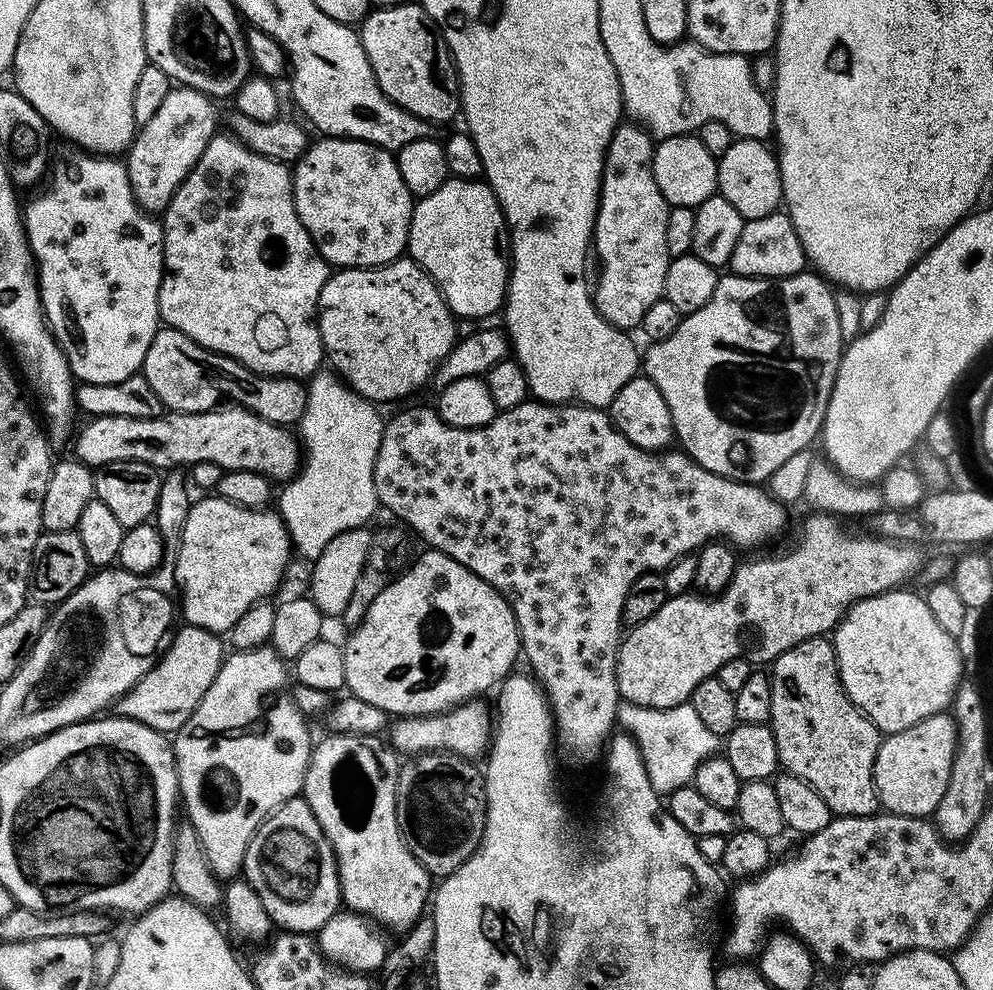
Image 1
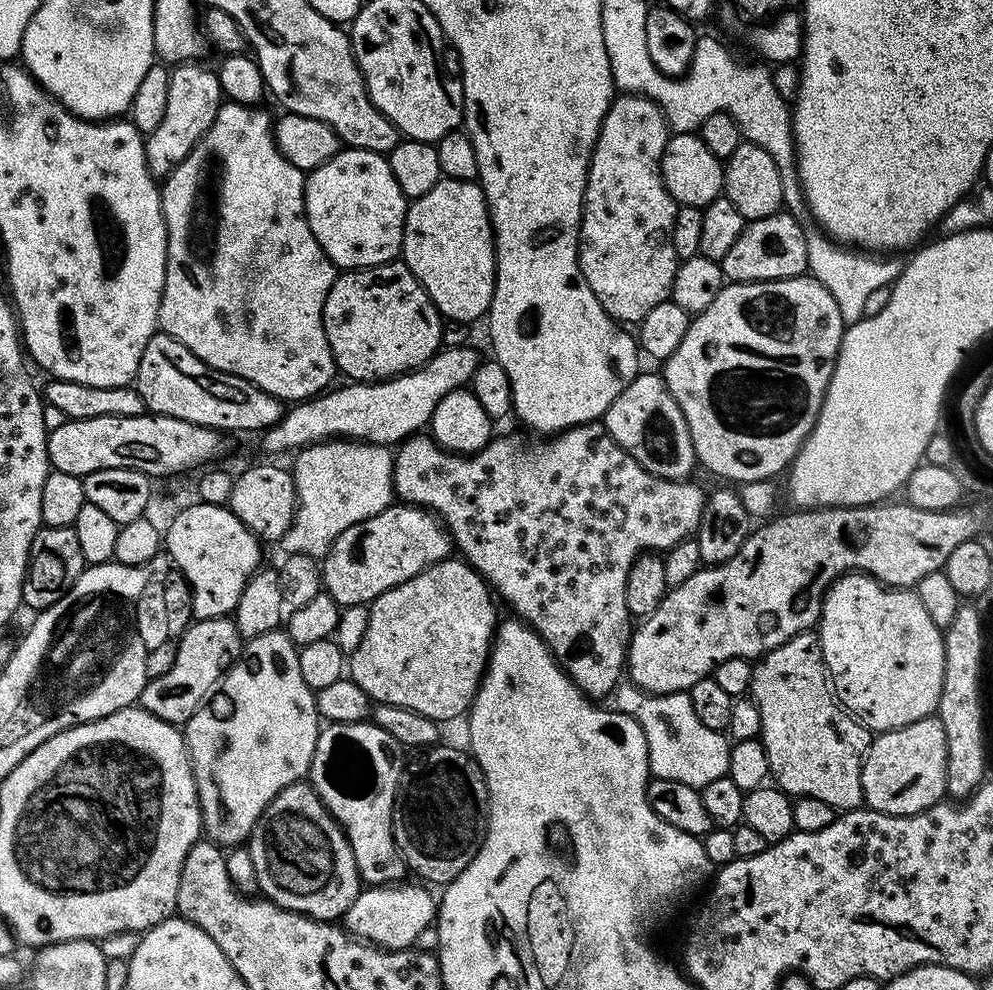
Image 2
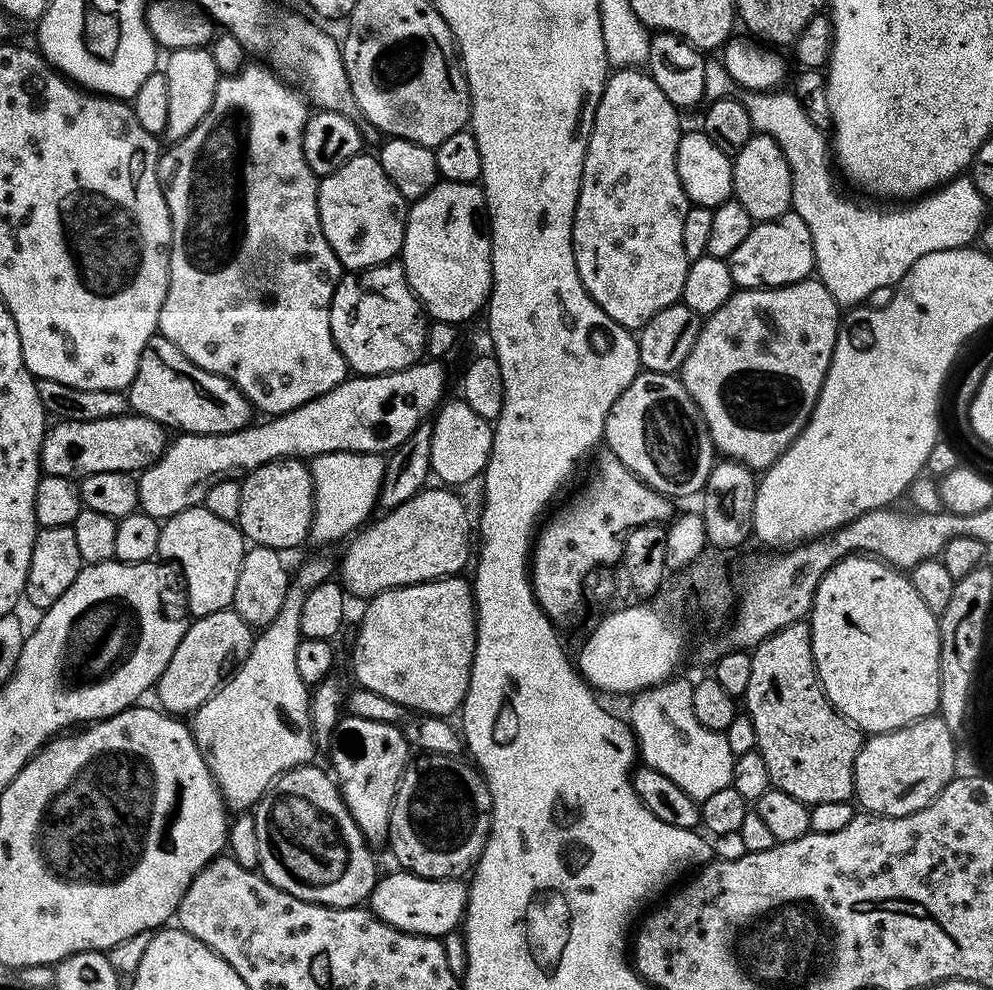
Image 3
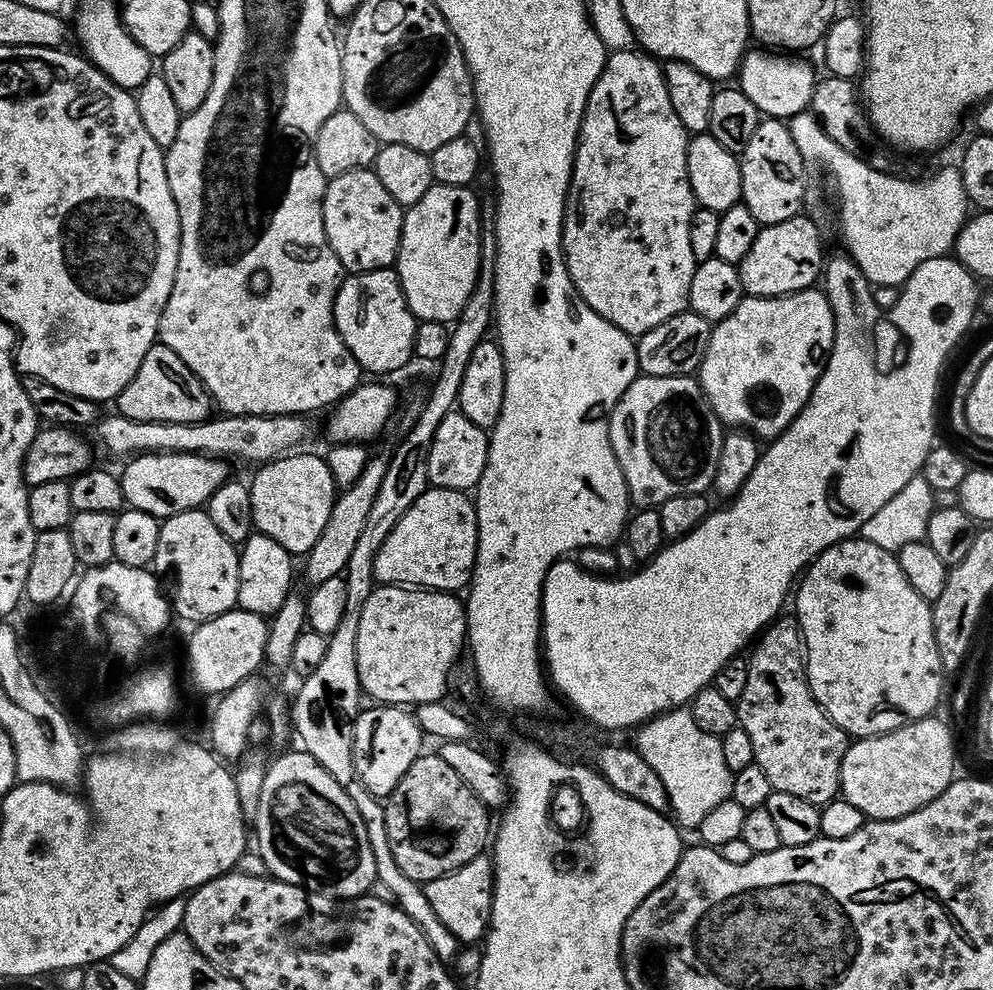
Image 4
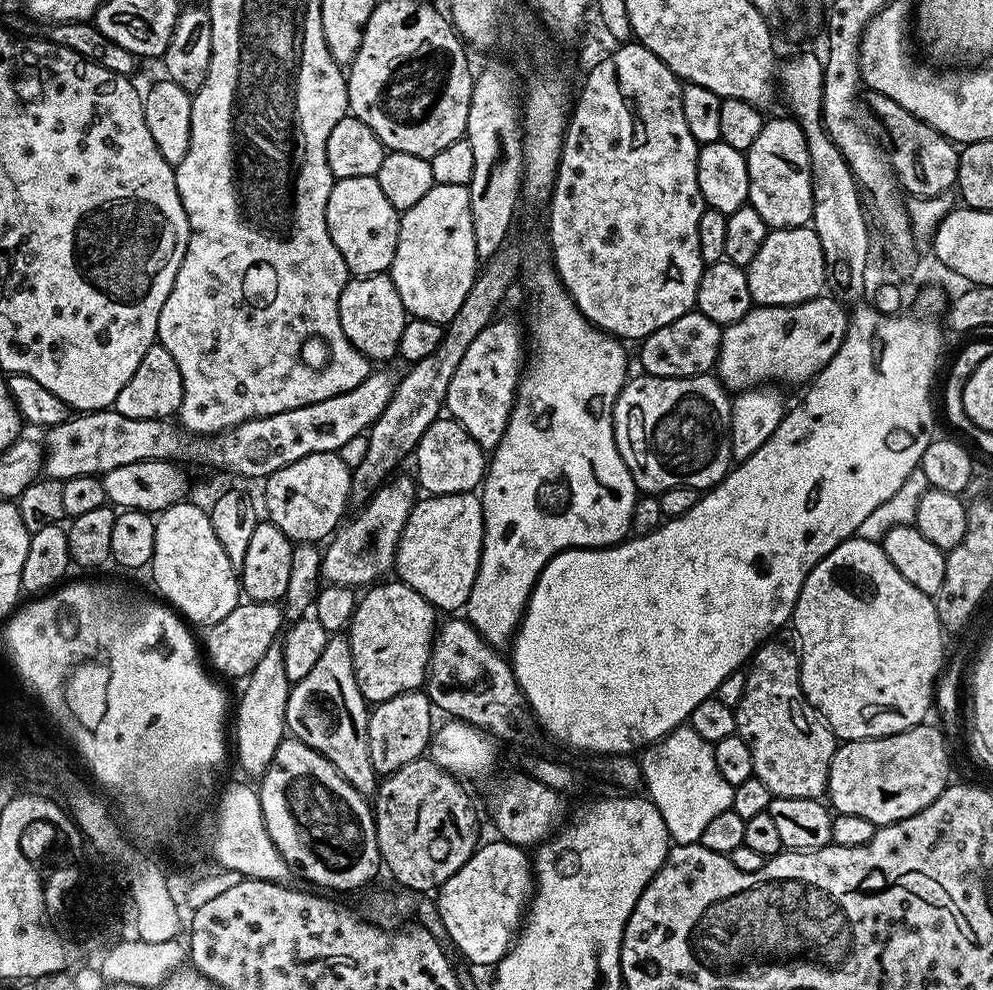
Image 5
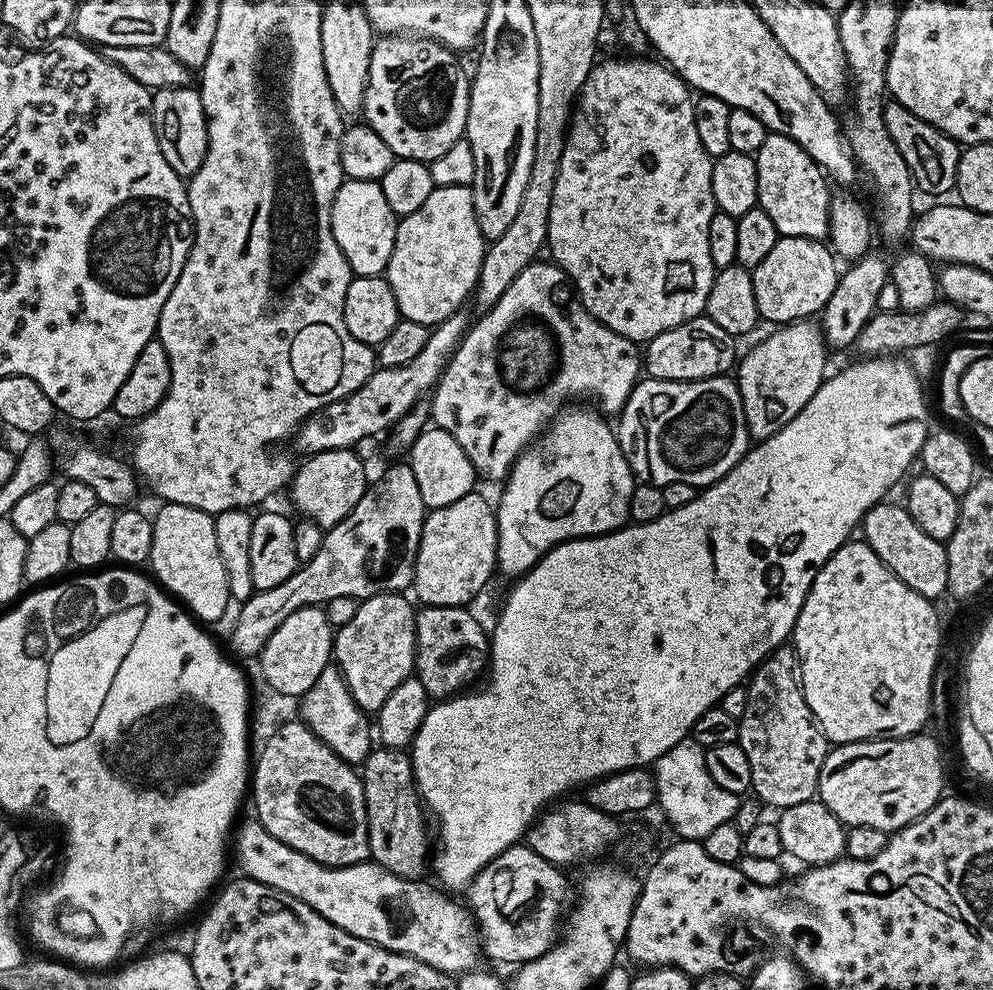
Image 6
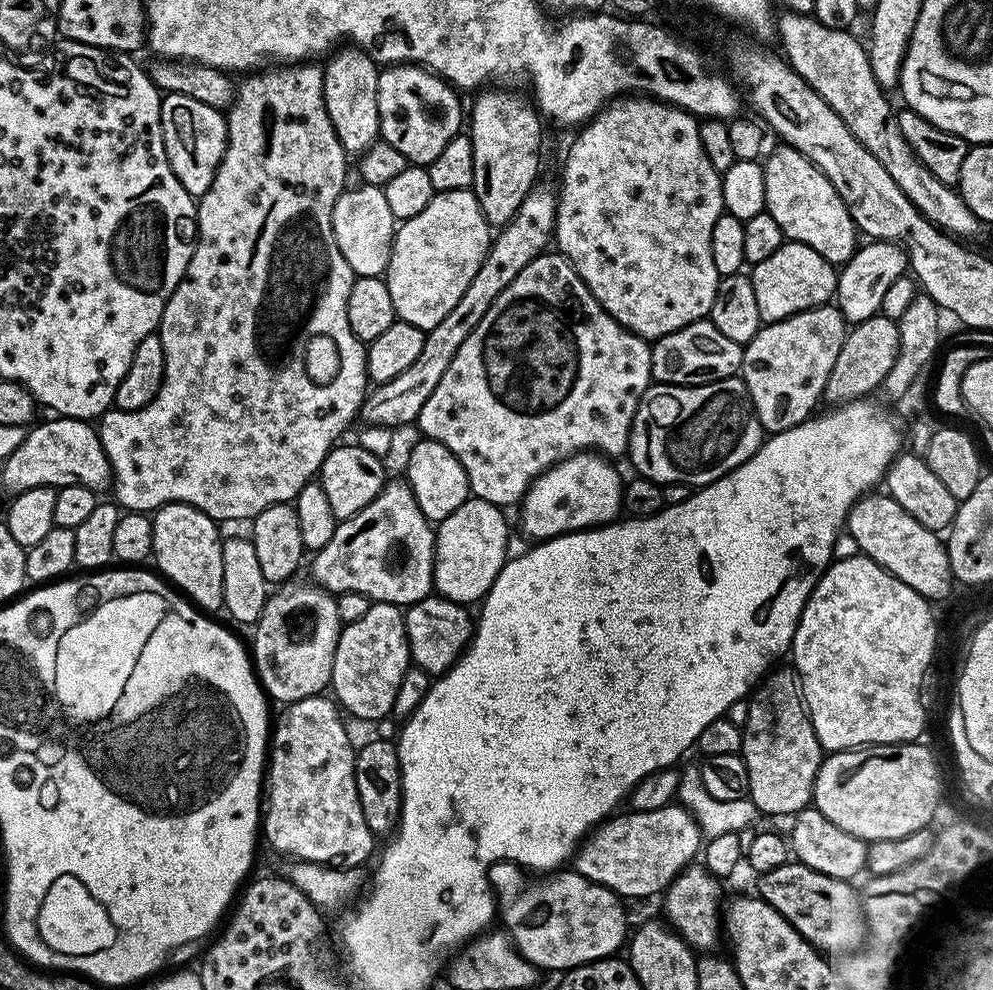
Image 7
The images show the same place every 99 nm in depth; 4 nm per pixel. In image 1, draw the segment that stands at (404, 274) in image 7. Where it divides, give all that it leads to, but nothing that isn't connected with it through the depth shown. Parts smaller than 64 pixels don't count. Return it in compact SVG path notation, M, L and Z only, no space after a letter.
M450 178L442 186L438 186L434 194L419 197L412 209L406 252L440 287L440 293L444 295L453 316L481 318L480 316L492 316L495 312L497 315L503 309L508 295L510 271L508 224L504 221L504 211L500 209L494 190L483 179Z

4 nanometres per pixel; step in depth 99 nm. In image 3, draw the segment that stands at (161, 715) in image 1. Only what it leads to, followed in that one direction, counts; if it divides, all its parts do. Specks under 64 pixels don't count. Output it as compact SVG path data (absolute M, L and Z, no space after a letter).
M225 610L193 619L188 625L182 642L178 642L178 650L174 650L174 658L170 658L170 666L166 666L166 670L160 675L160 681L156 683L154 696L160 699L159 707L168 714L195 713L196 709L204 705L211 698L212 693L220 687L222 683L220 671L223 670L224 663L232 664L231 666L239 665L240 661L248 656L248 651L252 649L253 639L252 625L247 624L237 612Z

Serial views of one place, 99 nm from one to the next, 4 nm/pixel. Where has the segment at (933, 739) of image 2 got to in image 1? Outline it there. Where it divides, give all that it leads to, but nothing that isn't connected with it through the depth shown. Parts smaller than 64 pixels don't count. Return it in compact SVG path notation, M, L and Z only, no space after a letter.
M951 715L931 716L901 732L885 735L874 762L874 782L880 808L894 816L928 818L935 813L956 753L956 722Z

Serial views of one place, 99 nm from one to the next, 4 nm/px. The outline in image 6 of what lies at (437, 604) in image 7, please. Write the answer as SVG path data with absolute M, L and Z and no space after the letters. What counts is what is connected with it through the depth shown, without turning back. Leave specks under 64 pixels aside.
M421 607L416 613L416 662L415 679L422 682L426 694L433 701L446 700L463 693L490 664L490 636L476 616L467 607Z

